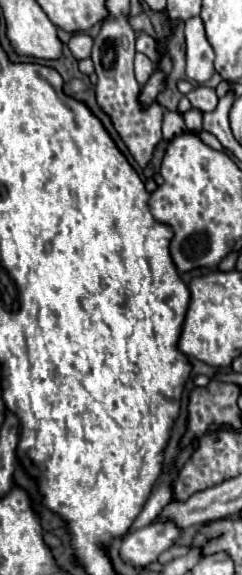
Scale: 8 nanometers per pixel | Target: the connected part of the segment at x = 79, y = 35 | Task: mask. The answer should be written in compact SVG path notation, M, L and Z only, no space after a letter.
M75 32L69 40L69 50L71 54L77 58L77 60L83 60L83 58L89 58L91 56L91 50L93 46L93 38L85 32Z

